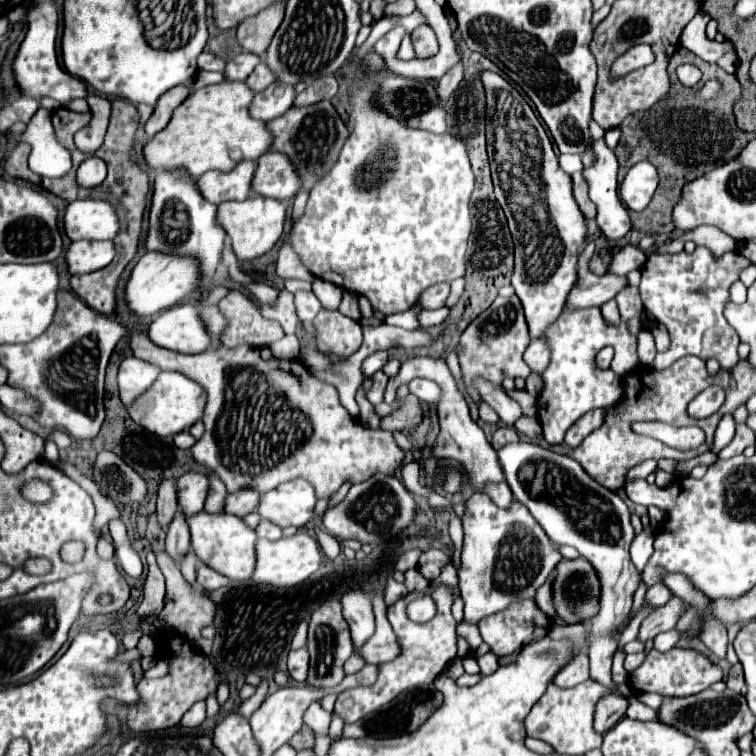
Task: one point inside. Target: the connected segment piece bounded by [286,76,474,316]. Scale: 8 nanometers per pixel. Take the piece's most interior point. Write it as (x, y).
(392, 217)

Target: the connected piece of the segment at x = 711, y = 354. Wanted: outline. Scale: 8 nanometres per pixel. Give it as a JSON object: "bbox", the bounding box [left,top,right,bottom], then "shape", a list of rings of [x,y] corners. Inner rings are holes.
{"bbox":[640,246,752,370],"shape":[[[696,246],[692,254],[650,254],[642,268],[640,296],[644,308],[662,322],[670,332],[670,348],[657,353],[652,362],[654,370],[664,370],[686,356],[694,354],[702,360],[716,358],[724,370],[730,370],[738,362],[738,334],[724,318],[726,302],[730,302],[730,286],[740,278],[740,272],[752,262],[740,252],[732,250],[714,258],[706,246]]]}

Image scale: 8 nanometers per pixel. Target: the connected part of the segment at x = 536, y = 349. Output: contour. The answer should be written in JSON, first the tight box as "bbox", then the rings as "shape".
{"bbox":[524,340,550,372],"shape":[[[532,340],[532,344],[524,352],[524,362],[532,368],[532,372],[542,372],[548,366],[548,360],[550,360],[550,354],[546,344],[540,340]]]}

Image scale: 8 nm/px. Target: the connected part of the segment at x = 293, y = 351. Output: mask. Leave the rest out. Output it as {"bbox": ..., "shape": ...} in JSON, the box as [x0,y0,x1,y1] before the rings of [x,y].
{"bbox":[270,334,298,360],"shape":[[[286,334],[282,340],[274,342],[270,348],[276,358],[288,358],[288,360],[298,358],[298,338],[294,334]]]}

